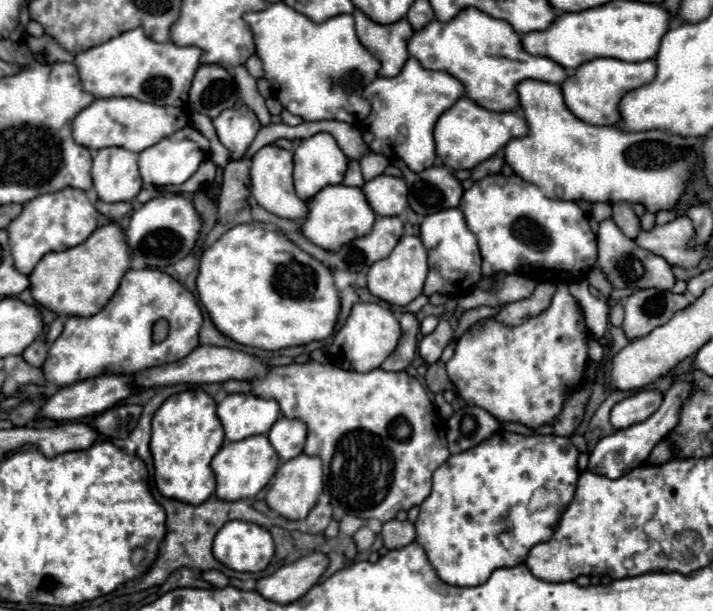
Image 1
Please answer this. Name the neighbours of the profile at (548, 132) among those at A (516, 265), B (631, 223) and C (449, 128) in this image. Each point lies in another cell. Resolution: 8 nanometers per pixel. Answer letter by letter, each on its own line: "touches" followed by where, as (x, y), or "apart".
A: touches (542, 190)
B: touches (621, 201)
C: touches (518, 136)

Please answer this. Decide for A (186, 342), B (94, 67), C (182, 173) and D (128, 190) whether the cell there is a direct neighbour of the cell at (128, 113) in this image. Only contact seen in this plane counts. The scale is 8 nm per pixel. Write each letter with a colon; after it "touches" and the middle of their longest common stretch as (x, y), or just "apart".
A: apart
B: touches (142, 101)
C: touches (164, 138)
D: touches (116, 146)

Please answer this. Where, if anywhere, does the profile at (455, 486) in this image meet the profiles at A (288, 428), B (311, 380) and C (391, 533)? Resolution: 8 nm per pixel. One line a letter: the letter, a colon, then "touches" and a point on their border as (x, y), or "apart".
A: apart
B: touches (431, 480)
C: touches (415, 531)

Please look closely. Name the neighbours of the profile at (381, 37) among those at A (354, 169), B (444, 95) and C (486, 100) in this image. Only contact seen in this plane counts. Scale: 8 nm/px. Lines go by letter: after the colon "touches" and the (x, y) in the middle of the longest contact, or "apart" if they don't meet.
A: apart
B: touches (397, 73)
C: touches (406, 44)

